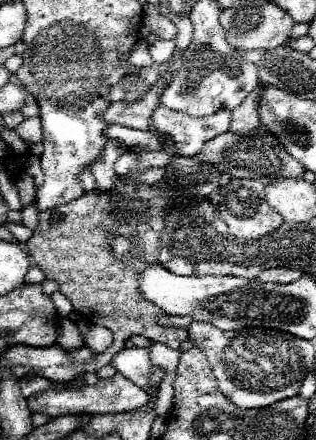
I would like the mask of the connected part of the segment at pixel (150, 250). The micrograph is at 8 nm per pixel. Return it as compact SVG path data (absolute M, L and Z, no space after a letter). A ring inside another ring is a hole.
M179 156L175 172L177 176L165 176L151 188L117 178L111 192L87 192L75 202L47 210L39 214L39 226L33 230L31 240L25 242L27 256L33 258L33 262L45 272L49 280L55 280L61 286L61 294L71 300L75 312L79 312L89 324L101 324L109 328L115 336L109 350L85 364L82 374L71 382L73 388L83 388L87 373L96 373L109 364L131 334L141 334L173 350L177 350L179 344L187 340L187 330L165 328L157 324L157 318L165 316L165 312L141 298L137 292L139 274L123 262L115 260L113 250L109 250L109 238L125 234L139 240L135 248L137 256L149 258L149 262L157 262L161 230L165 228L165 216L171 210L169 206L175 202L175 198L185 194L189 198L209 198L219 188L221 174L213 166L201 164L195 156Z

